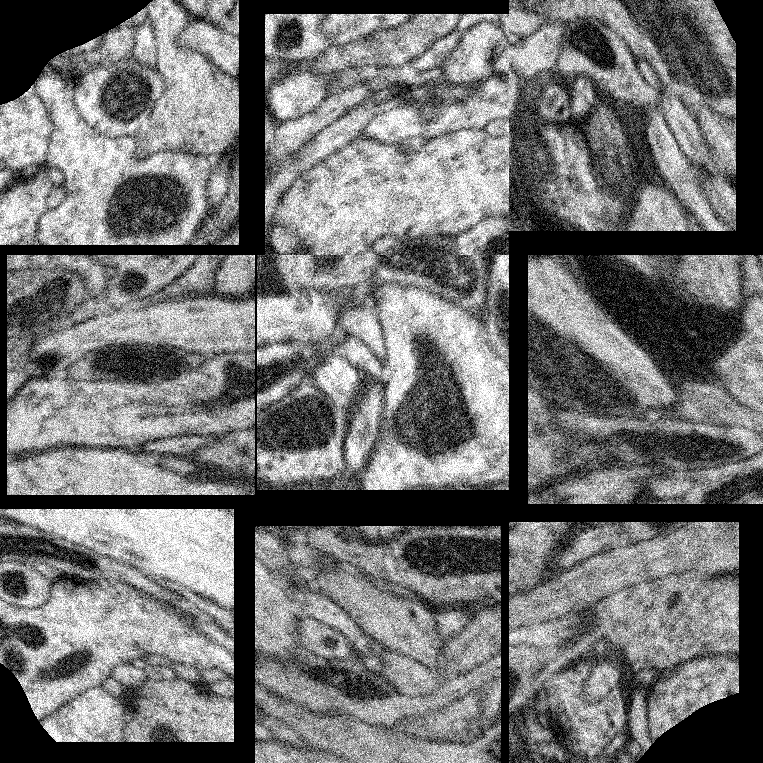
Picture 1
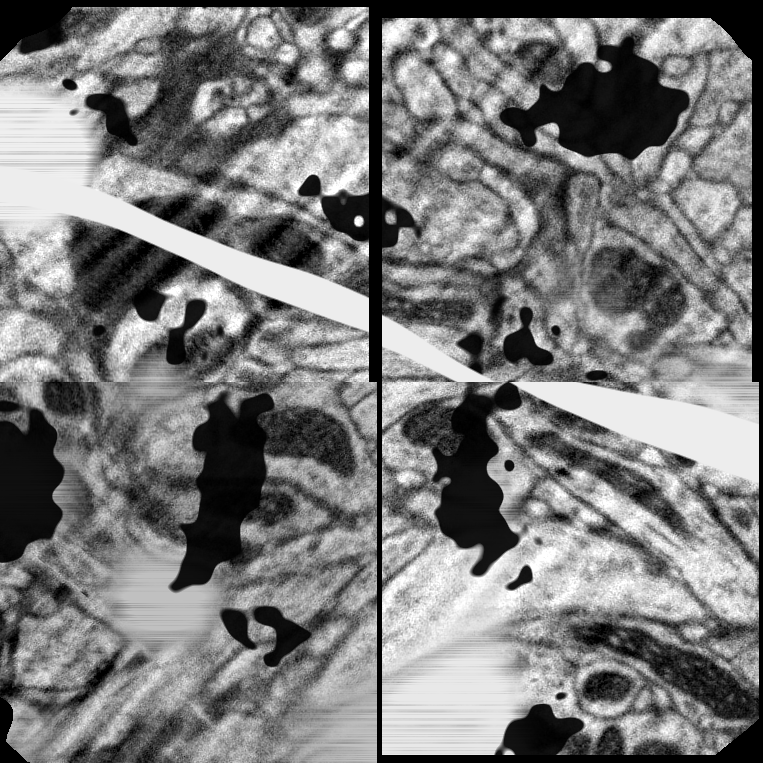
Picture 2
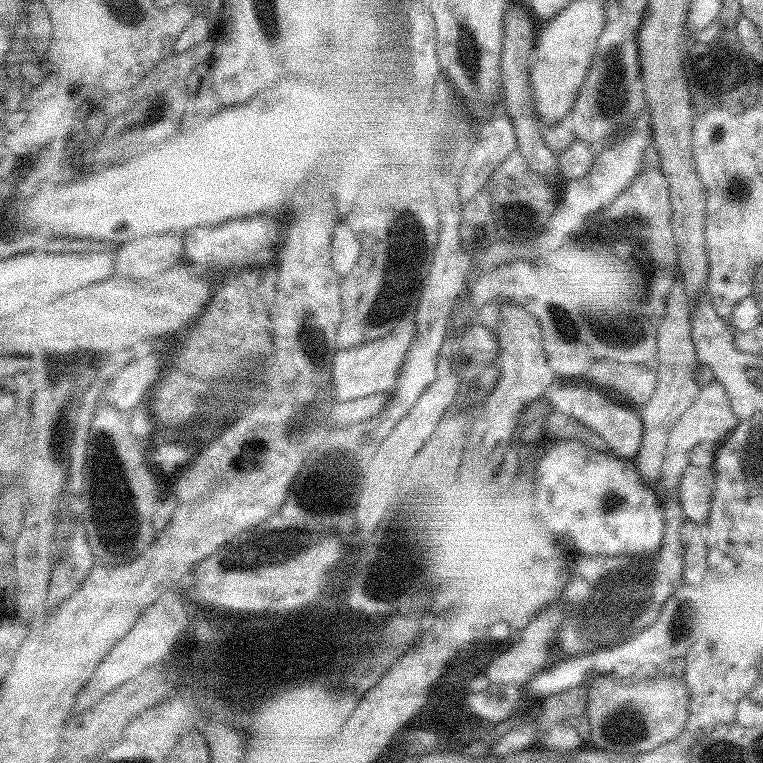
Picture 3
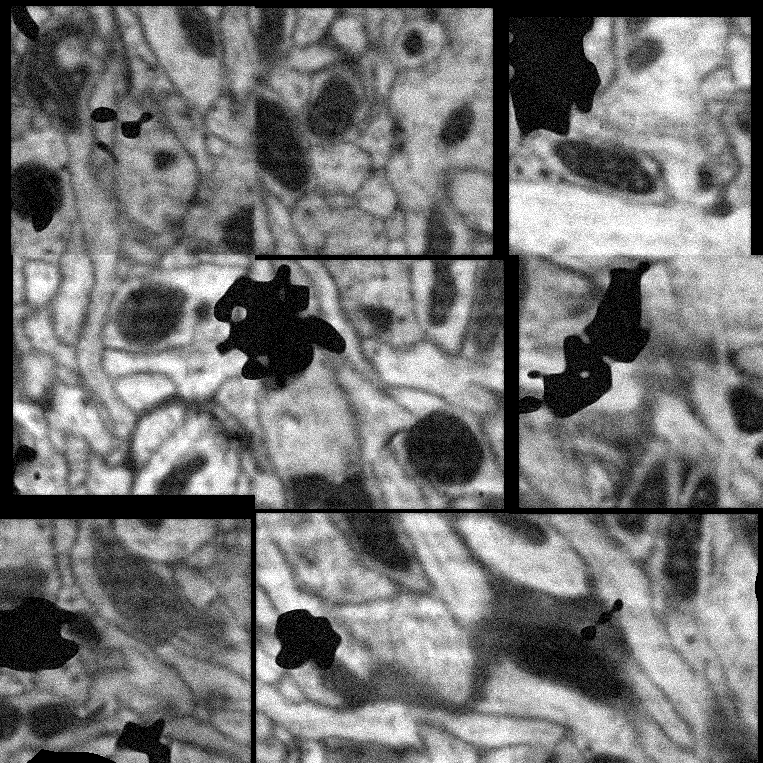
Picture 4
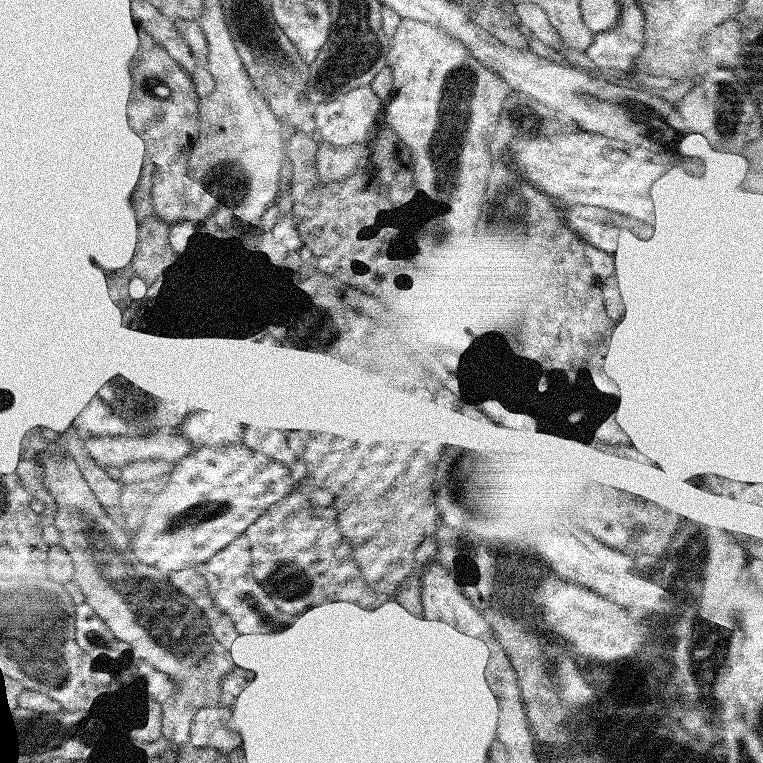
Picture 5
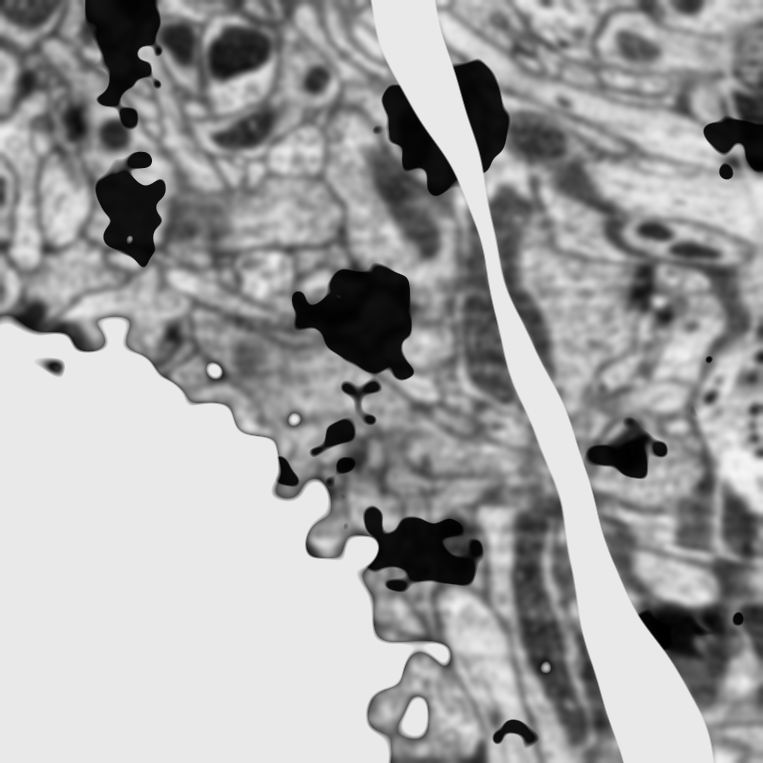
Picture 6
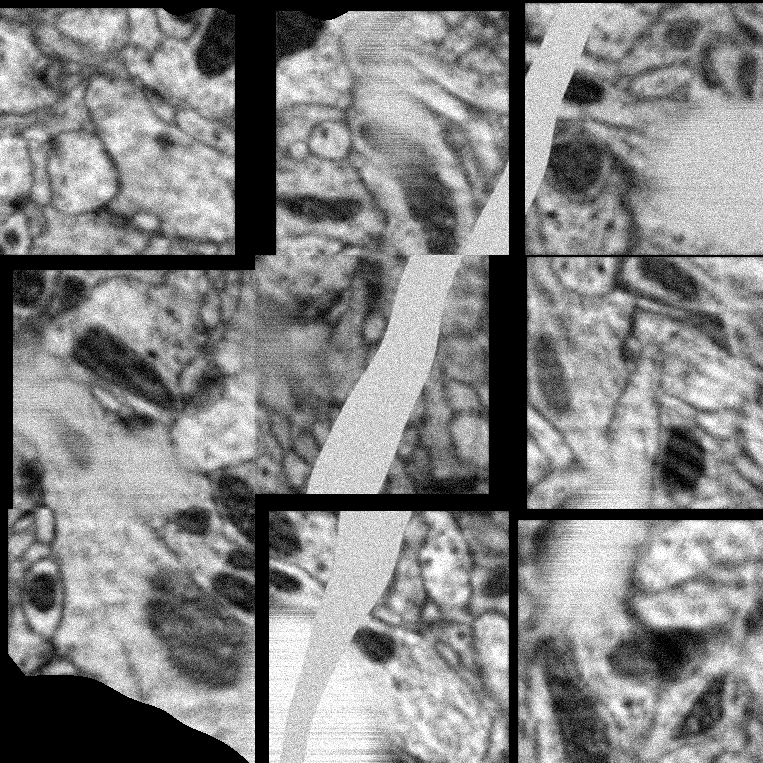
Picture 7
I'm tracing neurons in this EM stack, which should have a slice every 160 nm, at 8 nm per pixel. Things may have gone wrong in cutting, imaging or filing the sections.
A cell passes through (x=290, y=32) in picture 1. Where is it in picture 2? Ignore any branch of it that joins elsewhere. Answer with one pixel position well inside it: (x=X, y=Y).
(x=578, y=36)

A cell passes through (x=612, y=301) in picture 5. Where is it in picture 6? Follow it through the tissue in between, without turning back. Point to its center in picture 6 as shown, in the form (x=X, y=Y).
(x=680, y=280)

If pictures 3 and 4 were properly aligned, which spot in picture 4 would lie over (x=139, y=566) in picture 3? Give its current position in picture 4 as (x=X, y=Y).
(x=614, y=568)

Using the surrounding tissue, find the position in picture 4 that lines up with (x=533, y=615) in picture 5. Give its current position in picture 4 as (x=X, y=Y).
(x=510, y=548)

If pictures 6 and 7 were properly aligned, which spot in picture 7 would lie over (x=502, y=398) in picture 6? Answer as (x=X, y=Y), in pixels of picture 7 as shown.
(x=567, y=427)

